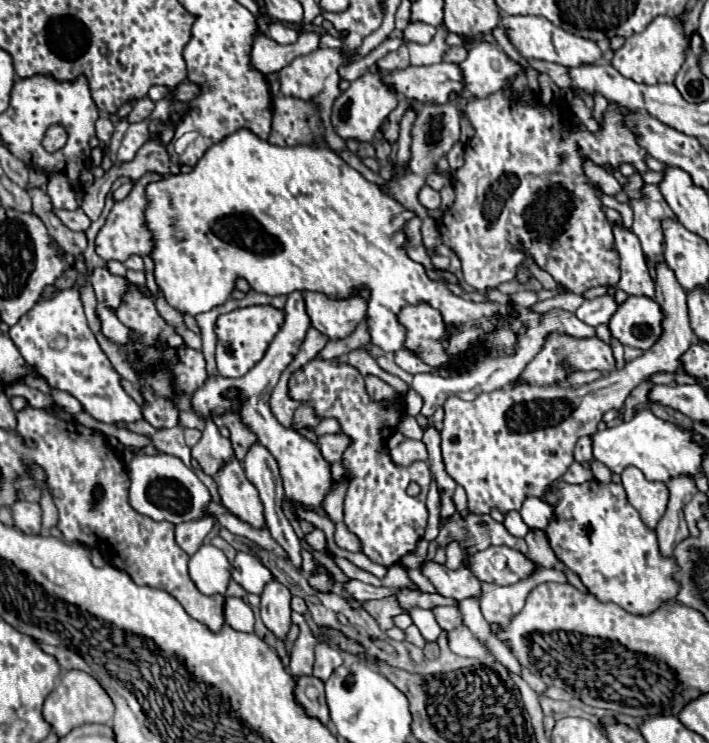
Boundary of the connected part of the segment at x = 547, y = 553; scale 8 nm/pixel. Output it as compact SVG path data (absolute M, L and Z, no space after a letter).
M531 529L527 535L525 535L525 543L529 545L529 557L533 561L537 561L541 567L553 567L553 569L559 569L567 575L567 581L573 583L579 591L587 591L585 585L581 583L581 579L577 575L573 575L573 571L569 571L553 553L553 549L549 547L549 541L547 541L547 535L545 531L541 529Z

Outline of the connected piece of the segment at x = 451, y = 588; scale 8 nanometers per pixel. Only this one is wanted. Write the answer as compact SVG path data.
M423 561L419 571L445 597L453 597L457 601L463 601L467 597L481 597L479 579L467 569L467 565L457 571L451 571L447 569L447 565L439 565L435 561Z

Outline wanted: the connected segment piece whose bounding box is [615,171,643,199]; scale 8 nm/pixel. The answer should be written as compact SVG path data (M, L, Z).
M619 171L615 173L615 177L619 179L619 183L623 185L623 189L625 189L625 193L633 199L633 197L641 197L641 185L643 185L643 179L641 179L641 175L639 173L635 173L633 177L623 177Z

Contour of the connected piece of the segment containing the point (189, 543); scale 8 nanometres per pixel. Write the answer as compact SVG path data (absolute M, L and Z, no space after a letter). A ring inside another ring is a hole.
M205 515L201 519L195 519L193 523L179 523L175 529L175 539L187 555L193 555L203 545L213 525L215 525L213 515Z

